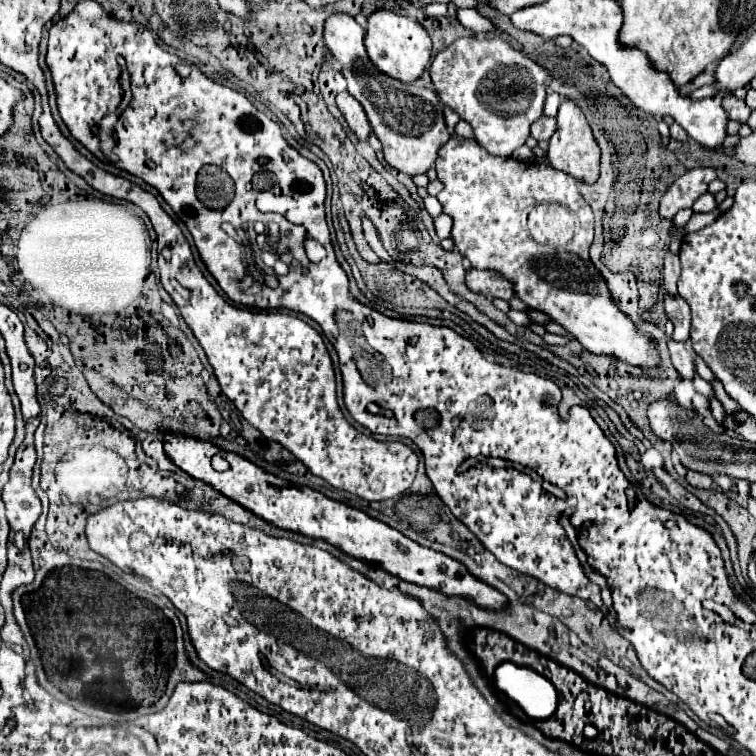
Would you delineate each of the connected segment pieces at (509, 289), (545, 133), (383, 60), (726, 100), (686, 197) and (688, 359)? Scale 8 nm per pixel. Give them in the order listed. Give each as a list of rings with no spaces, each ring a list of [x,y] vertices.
[[[471,269],[467,273],[467,287],[475,293],[481,293],[485,297],[499,297],[499,299],[505,299],[505,301],[511,301],[515,297],[515,291],[513,291],[513,285],[501,275],[501,273],[495,273],[495,271],[477,271],[477,269]]]
[[[541,115],[533,125],[531,125],[531,137],[535,137],[537,141],[549,141],[551,135],[557,129],[557,121],[555,117],[545,117]]]
[[[377,9],[369,15],[367,33],[365,33],[365,49],[379,71],[405,83],[419,79],[419,75],[423,73],[423,69],[427,67],[431,59],[431,39],[425,27],[417,19],[397,15],[389,9]]]
[[[725,95],[723,97],[723,107],[727,109],[727,115],[729,119],[737,119],[737,121],[747,121],[751,109],[747,107],[745,101],[737,99],[735,95]]]
[[[693,167],[685,171],[665,193],[663,203],[661,203],[661,217],[673,219],[679,209],[693,207],[699,195],[707,191],[707,185],[717,177],[715,169],[711,167]]]
[[[669,341],[669,353],[671,353],[671,361],[673,361],[675,369],[679,371],[679,375],[683,379],[693,379],[697,353],[691,347],[687,347],[685,343],[677,343],[677,341]]]

